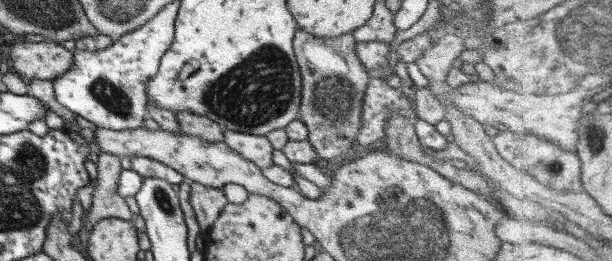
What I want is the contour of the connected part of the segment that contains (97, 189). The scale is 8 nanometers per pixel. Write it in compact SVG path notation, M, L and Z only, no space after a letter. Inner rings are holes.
M99 150L96 157L97 178L91 198L91 205L83 217L85 230L89 232L100 219L115 217L132 221L133 213L125 200L116 193L120 162L115 155Z

